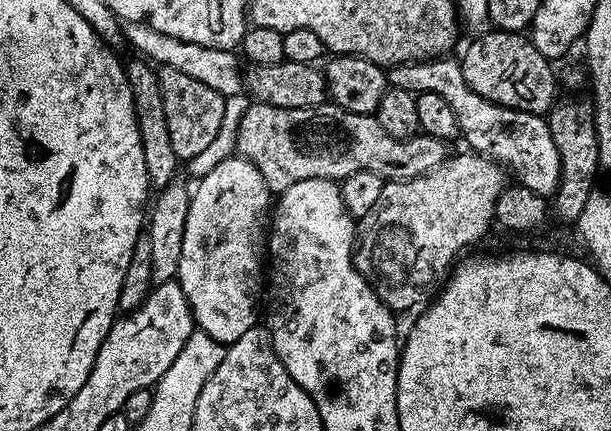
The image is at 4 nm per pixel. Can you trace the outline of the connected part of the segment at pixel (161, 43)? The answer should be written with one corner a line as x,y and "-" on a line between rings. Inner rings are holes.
123,20
122,35
125,42
129,43
147,60
159,66
179,69
182,73
201,81
210,89
220,92
227,99
233,99
244,89
244,75
241,66
238,67
237,54
231,50
208,49
207,46
196,45
194,42
180,41
178,38
168,37
152,29
146,23
128,22
-
235,55
236,57
235,57
-
158,62
158,63
157,63

